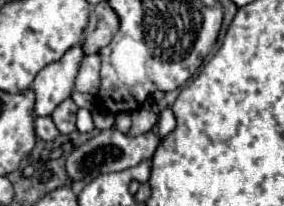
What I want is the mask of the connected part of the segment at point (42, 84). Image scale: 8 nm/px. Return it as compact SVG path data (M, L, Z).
M77 44L73 50L67 50L61 60L51 62L35 76L31 86L37 94L35 116L49 116L63 100L71 96L83 56L83 48Z

